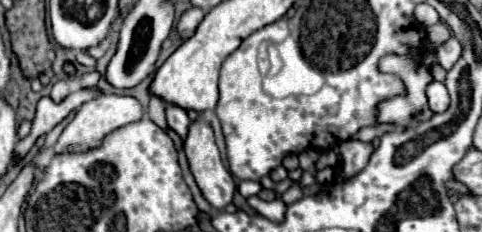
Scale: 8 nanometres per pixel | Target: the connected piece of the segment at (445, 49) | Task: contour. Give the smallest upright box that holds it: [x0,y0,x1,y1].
[436,37,462,71]

